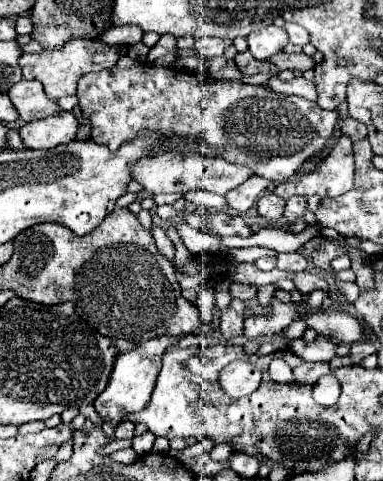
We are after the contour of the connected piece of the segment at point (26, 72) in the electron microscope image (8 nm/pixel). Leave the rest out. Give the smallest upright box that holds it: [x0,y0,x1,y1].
[19,39,121,99]

